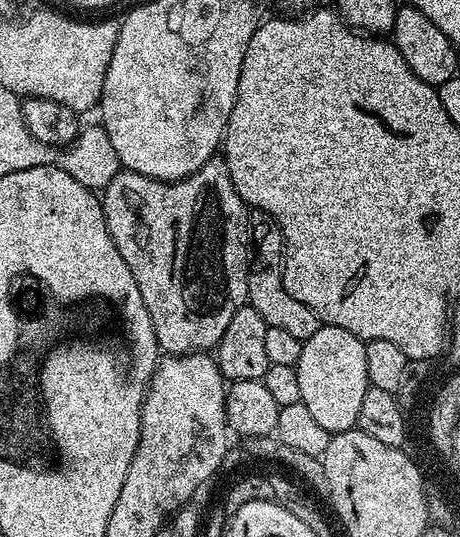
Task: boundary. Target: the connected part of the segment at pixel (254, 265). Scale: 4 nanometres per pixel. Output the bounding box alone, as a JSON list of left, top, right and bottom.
[247,210,321,341]

